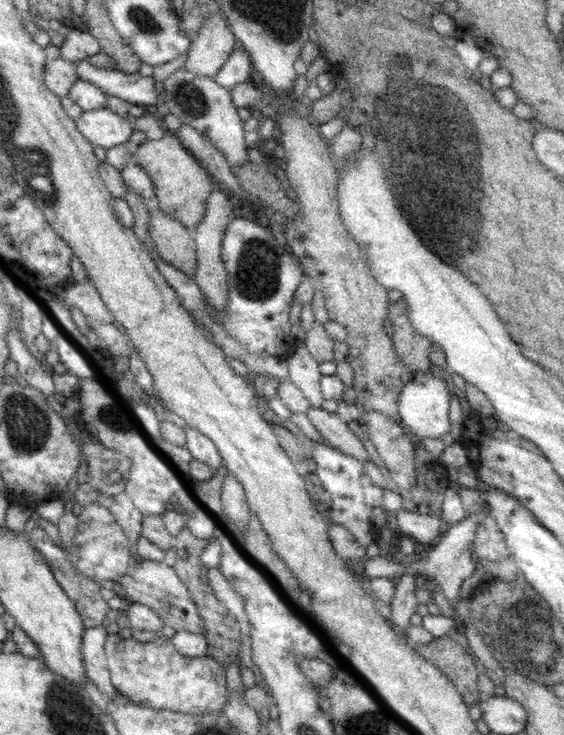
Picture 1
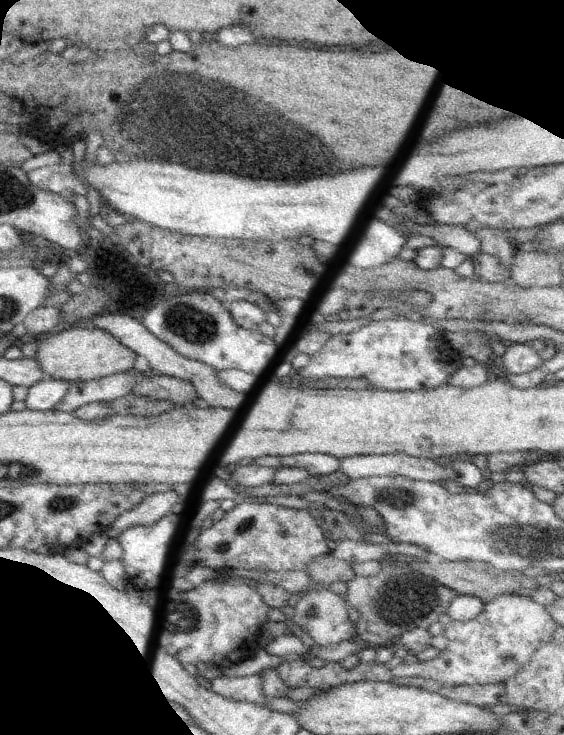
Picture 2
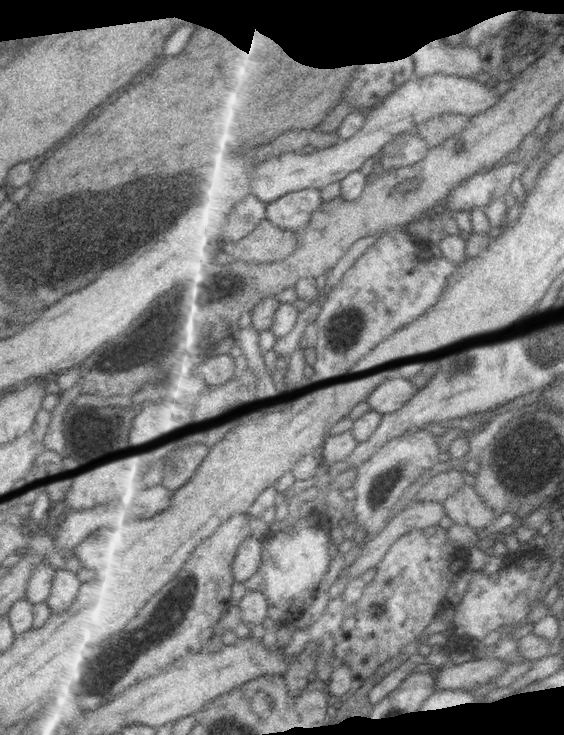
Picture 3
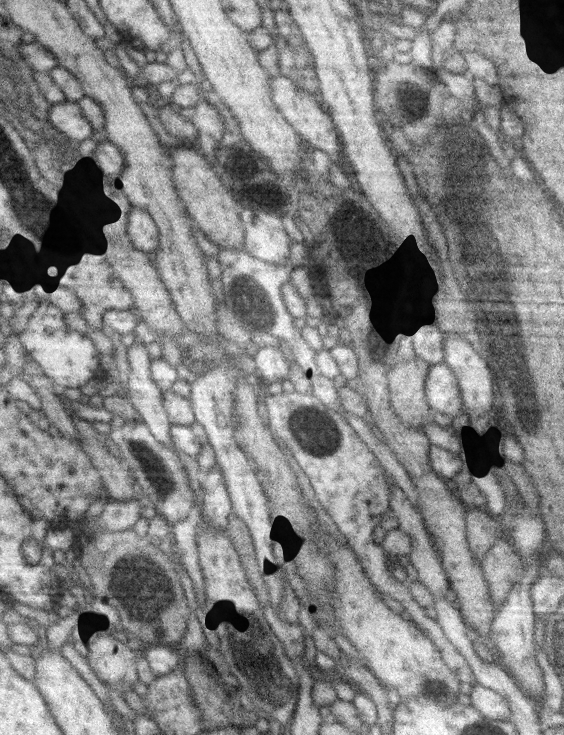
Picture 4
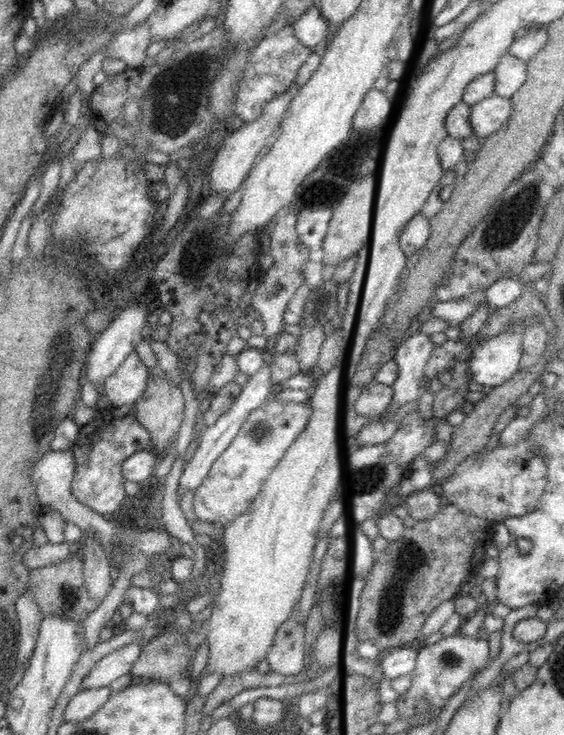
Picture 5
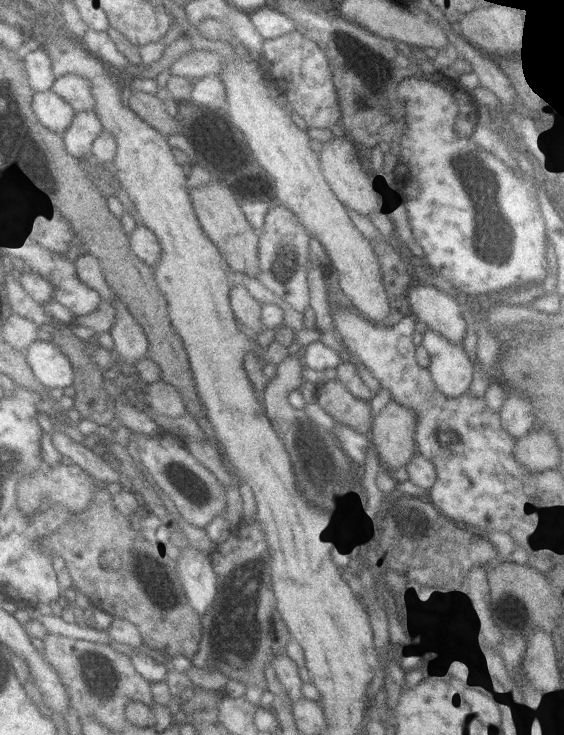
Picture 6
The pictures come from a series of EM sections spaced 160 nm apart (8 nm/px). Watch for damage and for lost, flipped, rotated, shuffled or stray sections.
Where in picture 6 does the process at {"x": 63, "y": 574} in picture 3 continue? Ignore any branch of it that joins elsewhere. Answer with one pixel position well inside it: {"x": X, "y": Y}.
{"x": 54, "y": 113}

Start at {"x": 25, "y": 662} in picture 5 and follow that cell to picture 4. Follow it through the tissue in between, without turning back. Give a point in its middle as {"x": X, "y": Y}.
{"x": 547, "y": 591}

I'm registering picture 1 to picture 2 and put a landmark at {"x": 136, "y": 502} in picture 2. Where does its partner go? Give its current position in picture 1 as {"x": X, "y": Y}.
{"x": 77, "y": 303}

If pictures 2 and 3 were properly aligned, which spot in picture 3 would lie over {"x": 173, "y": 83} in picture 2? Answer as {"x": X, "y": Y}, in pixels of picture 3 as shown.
{"x": 8, "y": 240}

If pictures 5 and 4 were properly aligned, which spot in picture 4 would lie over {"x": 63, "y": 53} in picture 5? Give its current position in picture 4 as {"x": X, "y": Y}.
{"x": 506, "y": 52}

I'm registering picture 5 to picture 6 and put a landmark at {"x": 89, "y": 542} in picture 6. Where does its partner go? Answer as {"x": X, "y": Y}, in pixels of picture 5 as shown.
{"x": 462, "y": 541}

